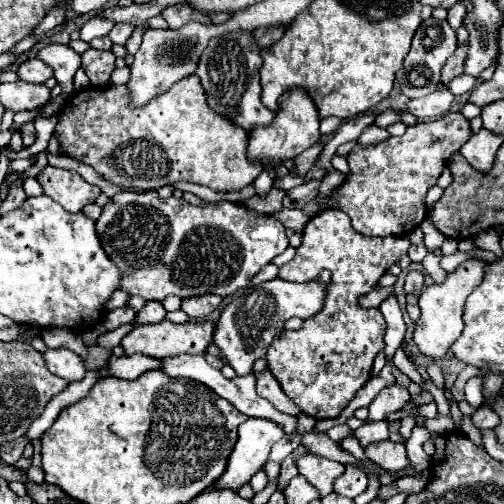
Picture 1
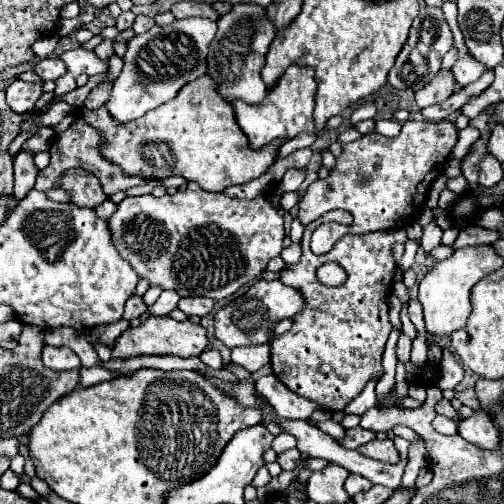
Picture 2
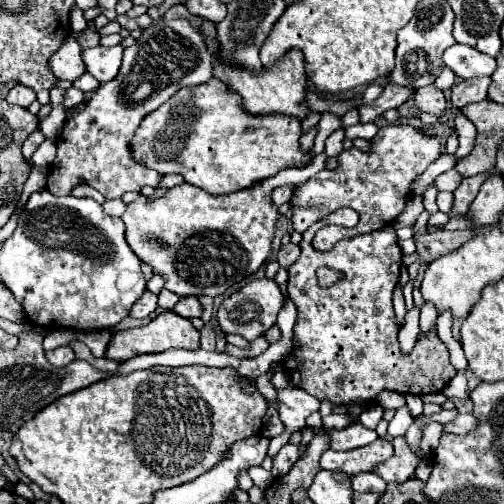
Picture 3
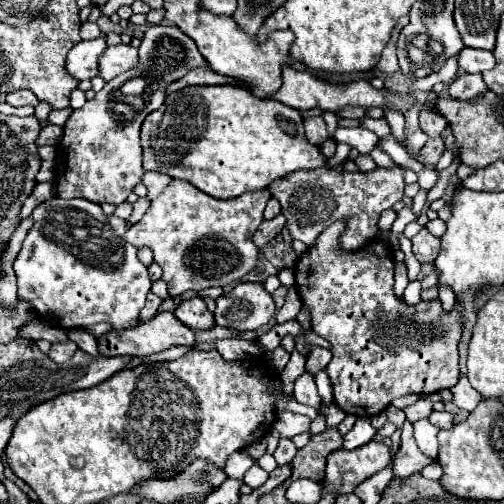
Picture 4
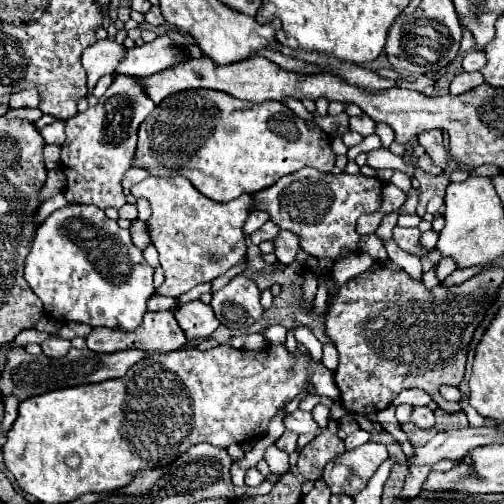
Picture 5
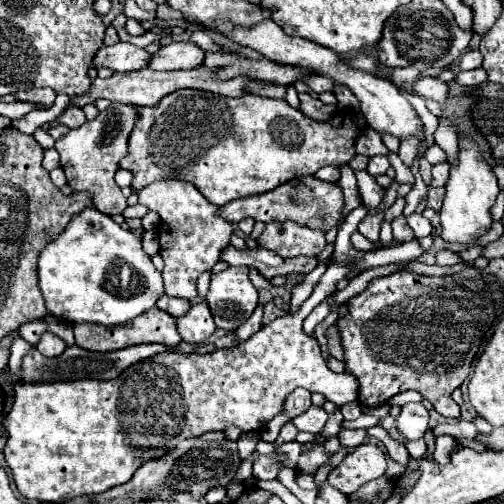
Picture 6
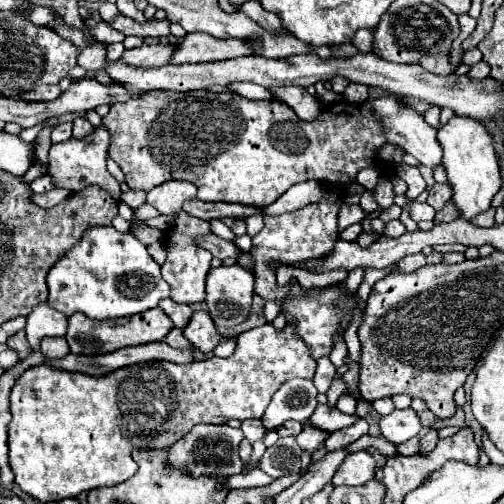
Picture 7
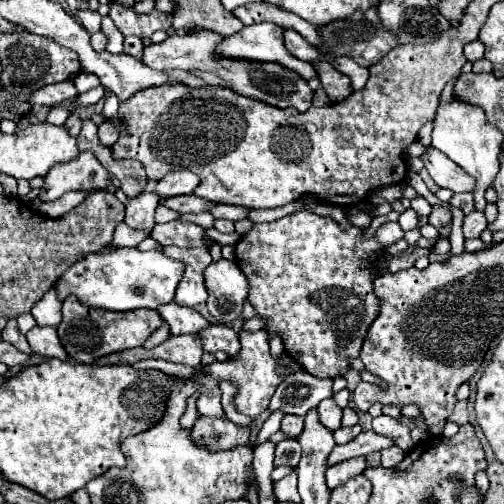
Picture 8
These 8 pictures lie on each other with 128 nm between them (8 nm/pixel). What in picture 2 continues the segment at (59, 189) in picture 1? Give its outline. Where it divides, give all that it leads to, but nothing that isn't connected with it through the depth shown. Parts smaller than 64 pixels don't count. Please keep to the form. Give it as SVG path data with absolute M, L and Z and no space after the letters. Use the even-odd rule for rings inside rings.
M72 168L70 172L64 172L58 180L58 188L70 194L70 204L76 204L80 208L96 208L102 200L106 200L100 182L96 182L96 178L84 170Z

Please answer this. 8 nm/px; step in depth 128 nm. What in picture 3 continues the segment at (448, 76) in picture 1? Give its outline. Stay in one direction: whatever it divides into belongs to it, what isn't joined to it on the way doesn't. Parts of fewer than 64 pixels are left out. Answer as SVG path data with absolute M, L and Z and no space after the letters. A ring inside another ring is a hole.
M434 84L418 88L414 94L414 100L416 100L416 106L420 108L420 112L430 112L430 114L442 116L442 112L446 110L444 92L440 88L436 88Z

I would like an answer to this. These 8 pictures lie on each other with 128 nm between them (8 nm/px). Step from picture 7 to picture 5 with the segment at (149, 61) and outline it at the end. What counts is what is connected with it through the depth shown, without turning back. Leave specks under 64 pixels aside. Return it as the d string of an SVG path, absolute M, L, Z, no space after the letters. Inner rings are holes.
M112 38L108 40L98 40L96 44L88 46L82 52L82 66L88 74L88 88L92 90L98 82L98 78L102 78L104 74L114 74L116 64L122 60L124 54L124 46L116 44Z

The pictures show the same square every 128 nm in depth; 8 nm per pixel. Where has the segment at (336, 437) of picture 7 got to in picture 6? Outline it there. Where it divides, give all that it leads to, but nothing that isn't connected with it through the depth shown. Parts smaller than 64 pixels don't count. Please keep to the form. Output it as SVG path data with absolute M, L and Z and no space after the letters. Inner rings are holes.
M340 430L338 438L340 438L340 444L344 448L356 448L356 446L360 446L364 442L366 430Z

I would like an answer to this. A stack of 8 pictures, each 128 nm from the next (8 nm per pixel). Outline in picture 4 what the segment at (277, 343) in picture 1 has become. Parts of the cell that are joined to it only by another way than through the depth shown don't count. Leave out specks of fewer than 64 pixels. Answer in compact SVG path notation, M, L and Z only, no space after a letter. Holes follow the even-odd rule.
M336 220L320 232L318 240L298 258L294 266L296 288L302 298L302 308L310 314L312 330L330 342L332 360L326 366L326 374L334 388L334 402L340 410L352 416L380 414L394 398L406 394L432 394L444 388L452 388L458 382L458 340L462 332L460 308L444 312L440 300L420 302L410 308L394 296L394 254L384 240L372 240L356 252L346 252L340 244L340 232L346 222Z

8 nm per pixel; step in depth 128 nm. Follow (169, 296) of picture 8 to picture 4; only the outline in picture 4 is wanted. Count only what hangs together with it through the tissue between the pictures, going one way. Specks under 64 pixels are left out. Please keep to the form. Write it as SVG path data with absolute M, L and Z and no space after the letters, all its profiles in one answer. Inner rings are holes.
M58 196L38 204L32 212L32 228L28 230L26 238L24 238L24 244L22 244L22 250L18 252L16 260L14 260L14 272L16 272L16 280L18 280L18 296L20 300L24 300L26 304L32 306L32 310L38 314L38 318L42 318L44 322L52 324L54 328L64 328L64 330L72 330L72 328L86 328L86 326L94 326L94 324L100 324L100 322L108 322L112 324L114 328L128 328L134 320L138 320L138 314L140 310L144 308L144 302L146 302L146 294L150 292L150 278L148 278L148 270L146 266L138 260L136 256L136 248L132 244L128 244L124 240L124 232L126 232L126 226L128 222L126 220L120 220L118 216L106 216L100 208L100 204L96 202L90 202L86 198L72 198L72 200L60 200Z

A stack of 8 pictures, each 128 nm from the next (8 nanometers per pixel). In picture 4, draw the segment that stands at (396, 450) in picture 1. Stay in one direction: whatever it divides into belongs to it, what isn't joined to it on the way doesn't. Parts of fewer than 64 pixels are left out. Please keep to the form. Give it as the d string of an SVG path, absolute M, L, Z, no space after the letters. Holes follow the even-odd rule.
M376 440L356 450L334 450L326 460L326 484L330 486L330 492L350 494L356 484L386 468L390 460L390 448Z

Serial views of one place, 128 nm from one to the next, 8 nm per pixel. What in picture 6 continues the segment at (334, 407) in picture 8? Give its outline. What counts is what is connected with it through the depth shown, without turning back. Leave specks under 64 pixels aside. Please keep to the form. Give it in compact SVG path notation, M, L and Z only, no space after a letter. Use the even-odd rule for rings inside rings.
M310 406L304 414L292 418L292 424L294 424L298 430L302 430L302 432L312 432L312 434L316 434L316 432L320 432L320 430L324 428L326 420L328 420L328 414L326 414L322 408ZM362 414L358 420L344 420L344 428L370 428L370 426L376 426L380 418L376 418L374 414Z

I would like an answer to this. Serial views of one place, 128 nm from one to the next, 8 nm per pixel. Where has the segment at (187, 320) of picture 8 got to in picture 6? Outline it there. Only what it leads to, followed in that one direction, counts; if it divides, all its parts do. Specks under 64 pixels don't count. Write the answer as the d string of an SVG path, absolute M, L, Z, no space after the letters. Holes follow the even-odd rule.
M164 294L164 296L156 302L156 306L158 306L160 310L164 310L164 312L172 314L174 318L178 318L178 316L184 316L184 314L188 312L190 302L188 302L188 300L184 300L184 298L170 298L170 296L166 296L166 294Z

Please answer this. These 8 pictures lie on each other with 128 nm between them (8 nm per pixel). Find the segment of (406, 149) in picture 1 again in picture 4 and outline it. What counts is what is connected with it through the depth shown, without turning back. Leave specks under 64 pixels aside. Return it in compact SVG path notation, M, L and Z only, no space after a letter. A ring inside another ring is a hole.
M374 168L372 172L340 172L340 170L300 170L292 172L270 184L270 192L280 200L282 214L286 216L286 226L294 240L302 240L310 246L316 236L334 220L346 218L348 226L344 230L344 248L360 250L378 234L378 218L384 210L394 208L404 196L404 170L394 168Z

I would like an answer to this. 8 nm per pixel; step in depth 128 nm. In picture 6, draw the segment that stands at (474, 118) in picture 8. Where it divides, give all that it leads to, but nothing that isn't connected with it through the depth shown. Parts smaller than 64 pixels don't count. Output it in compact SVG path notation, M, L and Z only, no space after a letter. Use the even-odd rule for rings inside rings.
M458 140L460 146L460 162L458 166L452 166L450 178L446 182L446 194L444 204L440 210L440 224L442 224L442 240L450 244L464 244L464 246L476 246L478 238L488 232L492 226L492 214L490 208L496 202L496 196L500 192L496 184L496 176L490 170L490 166L480 158L478 148L470 140Z

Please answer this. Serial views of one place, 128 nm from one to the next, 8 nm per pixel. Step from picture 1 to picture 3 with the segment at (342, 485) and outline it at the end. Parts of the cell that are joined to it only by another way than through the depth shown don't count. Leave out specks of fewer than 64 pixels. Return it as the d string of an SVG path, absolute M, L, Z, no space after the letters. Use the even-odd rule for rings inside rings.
M360 472L352 478L352 488L358 490L358 492L378 492L378 494L382 494L386 484L374 472Z

